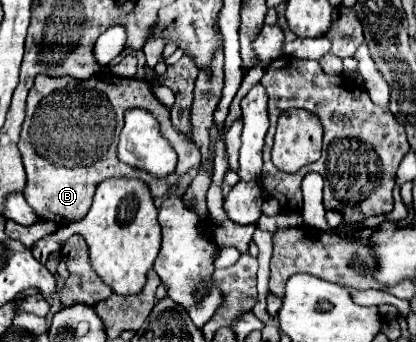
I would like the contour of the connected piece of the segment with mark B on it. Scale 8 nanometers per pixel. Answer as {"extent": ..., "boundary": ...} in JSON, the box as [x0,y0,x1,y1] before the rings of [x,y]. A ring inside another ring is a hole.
{"extent":[18,74,202,226],"boundary":[[[96,74],[88,80],[76,80],[70,76],[38,76],[28,94],[28,110],[18,148],[26,170],[26,202],[38,218],[52,220],[58,226],[82,220],[92,204],[94,188],[106,178],[140,178],[150,186],[154,198],[162,198],[168,194],[170,186],[176,184],[190,168],[198,166],[202,158],[198,146],[186,134],[178,134],[172,128],[170,112],[156,100],[144,80],[120,78],[116,74]],[[132,108],[144,108],[156,116],[162,136],[178,154],[178,164],[172,176],[156,180],[150,172],[140,172],[116,156],[116,140],[124,126],[124,112]]]}

